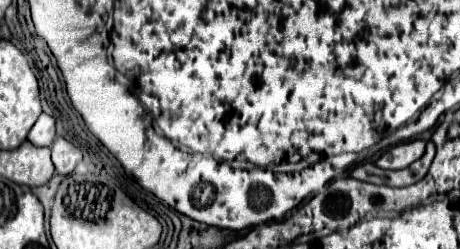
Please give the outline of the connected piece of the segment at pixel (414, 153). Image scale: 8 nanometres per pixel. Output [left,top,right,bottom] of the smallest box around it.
[378,139,426,169]

